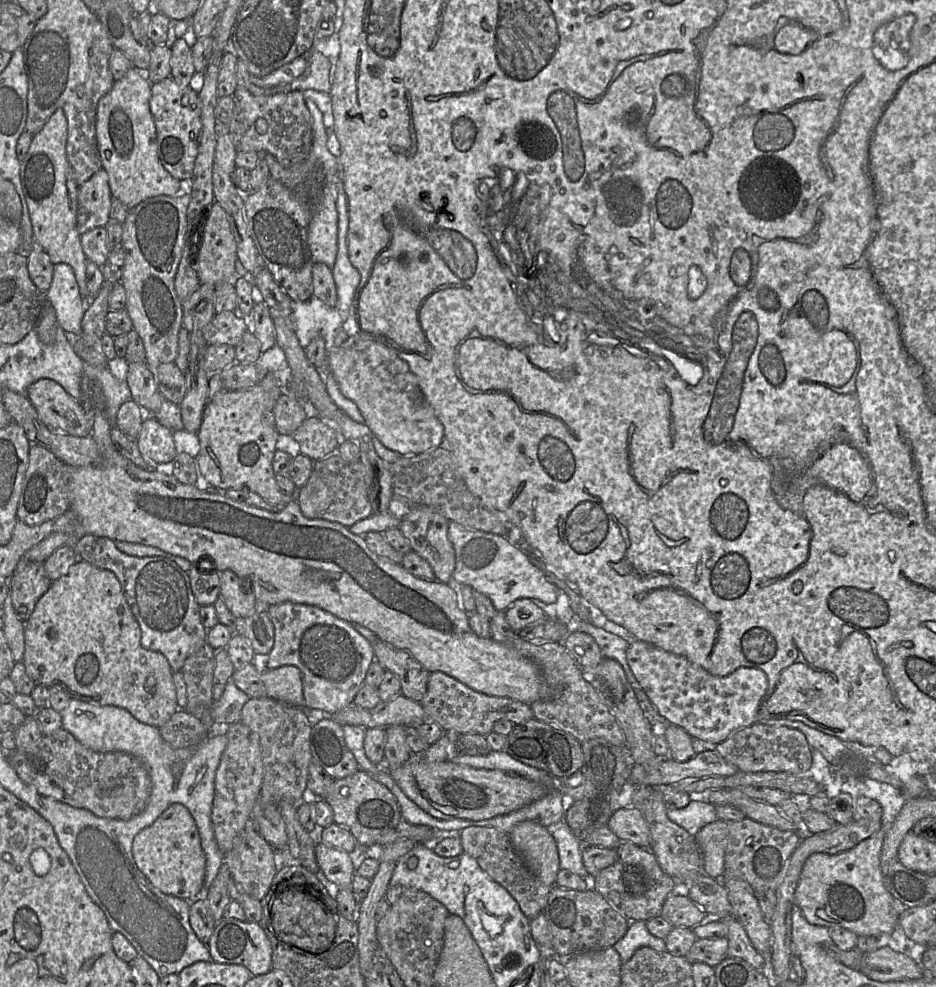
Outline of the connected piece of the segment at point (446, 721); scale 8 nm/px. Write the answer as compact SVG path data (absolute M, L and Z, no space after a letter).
M439 671L430 673L427 691L420 704L426 713L426 721L433 721L444 731L455 731L458 734L487 736L493 731L494 723L498 720L507 719L515 725L519 725L534 718L531 707L526 703L475 691L457 679Z

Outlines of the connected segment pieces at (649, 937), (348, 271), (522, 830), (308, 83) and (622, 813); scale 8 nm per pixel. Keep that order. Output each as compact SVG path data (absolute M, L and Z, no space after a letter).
M630 921L626 934L613 947L619 953L622 963L627 962L641 947L666 951L665 941L648 931L646 921Z
M340 168L340 189L338 189L338 193L337 193L336 209L338 213L338 240L337 240L338 250L337 250L335 264L332 267L332 274L336 285L337 297L338 297L336 309L341 319L344 322L345 320L349 319L351 315L351 305L352 305L353 297L360 283L361 276L360 273L357 271L357 269L354 268L354 266L351 264L348 257L347 236L348 236L349 217L348 217L347 208L345 206L341 168Z
M522 821L509 833L515 851L523 858L528 869L545 885L553 887L560 870L557 844L547 828L534 822Z
M311 49L303 56L308 61L308 66L298 79L290 84L268 88L276 88L277 93L313 89L329 94L335 66L331 65L329 59L317 50Z
M627 807L618 809L610 818L610 829L622 842L631 842L640 848L650 847L650 830L639 809Z

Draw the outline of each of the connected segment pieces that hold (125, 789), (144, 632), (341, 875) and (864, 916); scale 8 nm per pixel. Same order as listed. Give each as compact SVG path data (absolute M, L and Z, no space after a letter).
M60 728L51 735L43 735L37 742L24 749L16 749L8 753L8 759L18 776L41 795L72 807L89 810L98 817L128 820L145 809L151 792L149 772L138 758L119 751L92 750L80 743L64 728Z
M87 534L72 542L79 559L112 571L141 628L141 645L161 652L173 672L180 672L185 660L207 642L207 629L200 618L200 605L192 592L188 573L174 561L161 556L135 557L121 552L115 541Z
M318 838L315 843L316 860L334 891L352 888L356 874L349 853L329 847Z
M884 826L871 837L861 841L855 847L835 854L814 853L805 861L798 885L794 894L794 903L799 906L808 923L827 927L842 927L854 932L857 936L875 936L882 944L891 944L897 938L899 915L895 913L894 897L883 884L881 871L881 849L886 829Z

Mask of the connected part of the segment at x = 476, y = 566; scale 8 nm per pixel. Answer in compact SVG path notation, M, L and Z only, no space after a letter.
M450 521L448 538L455 550L455 568L452 580L459 585L468 585L475 592L490 598L498 612L504 612L516 600L529 598L545 604L557 601L559 588L548 582L543 572L534 566L528 557L505 537L472 530Z

